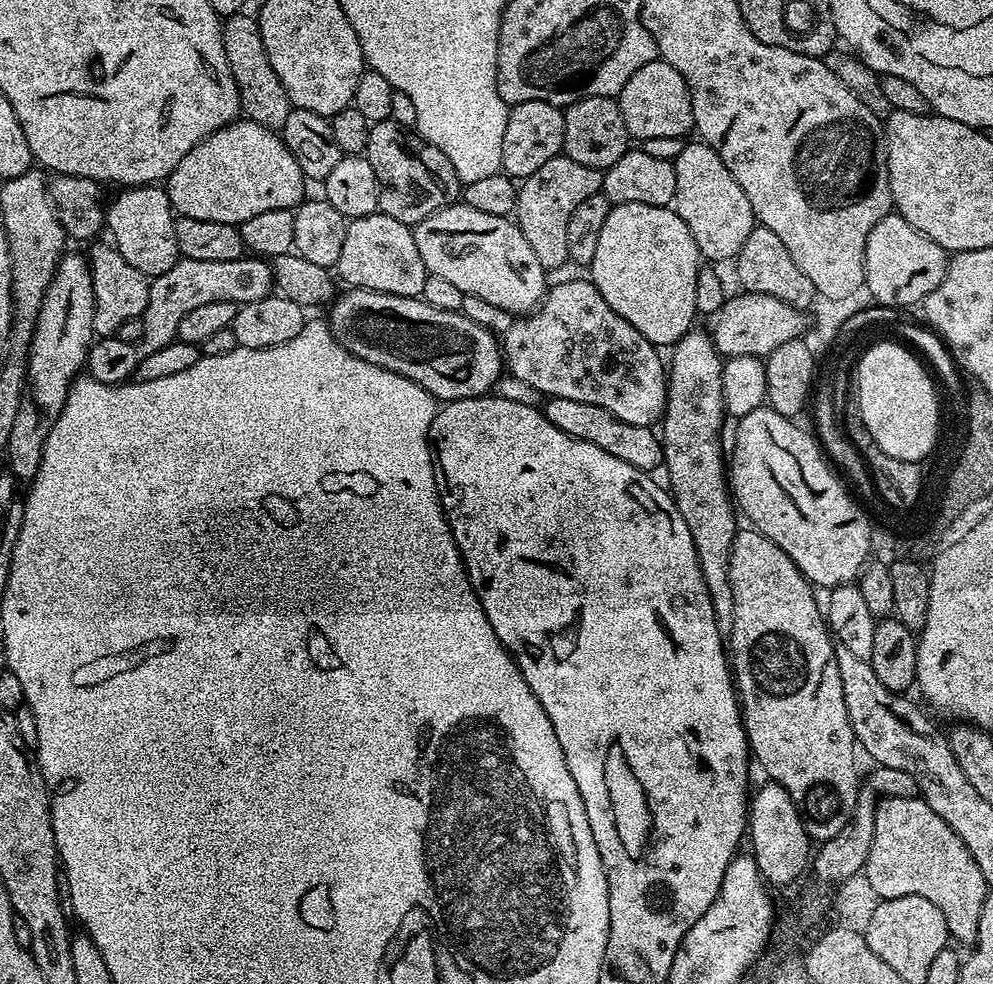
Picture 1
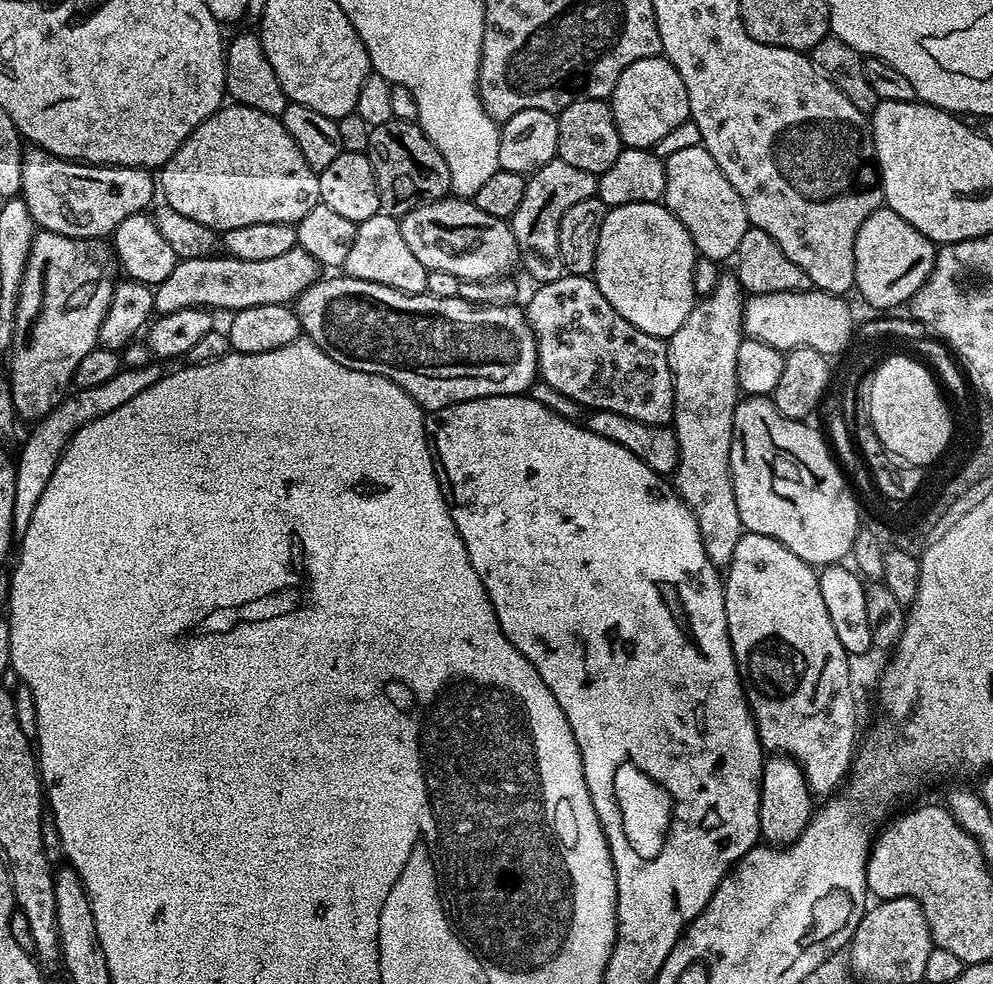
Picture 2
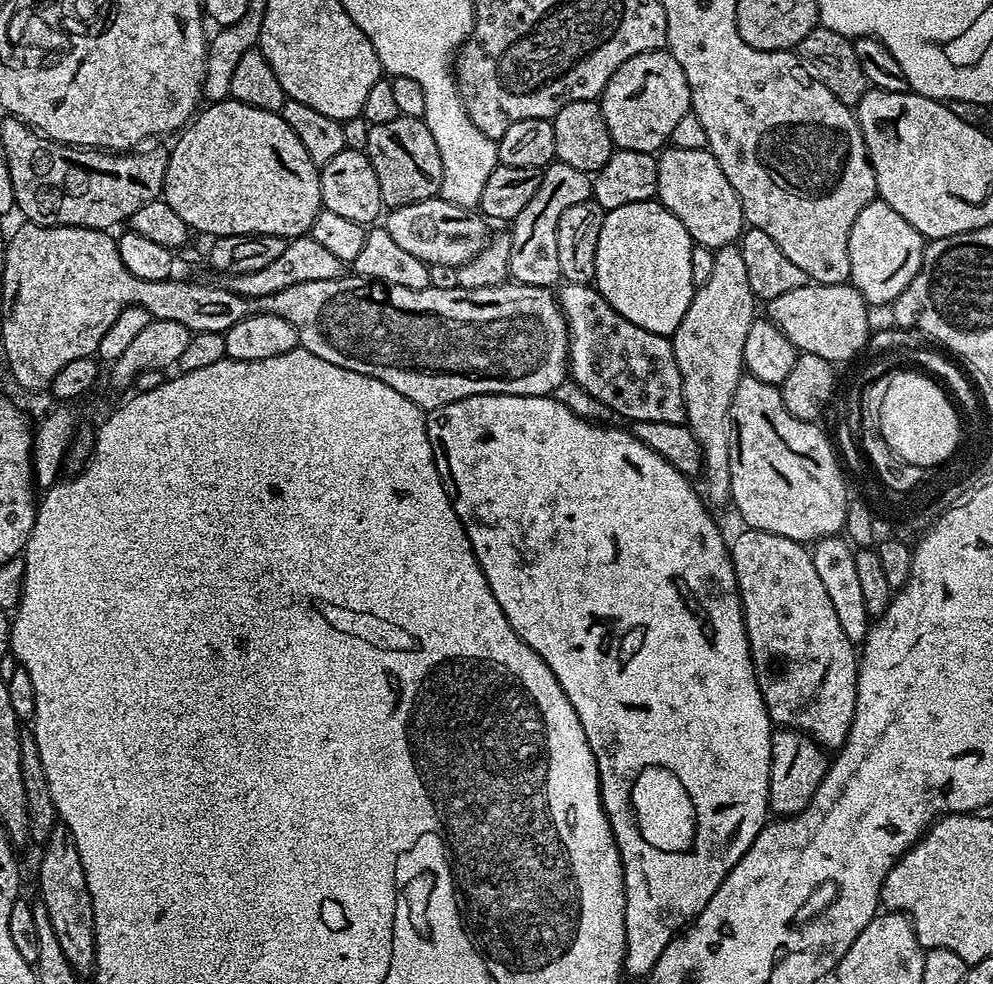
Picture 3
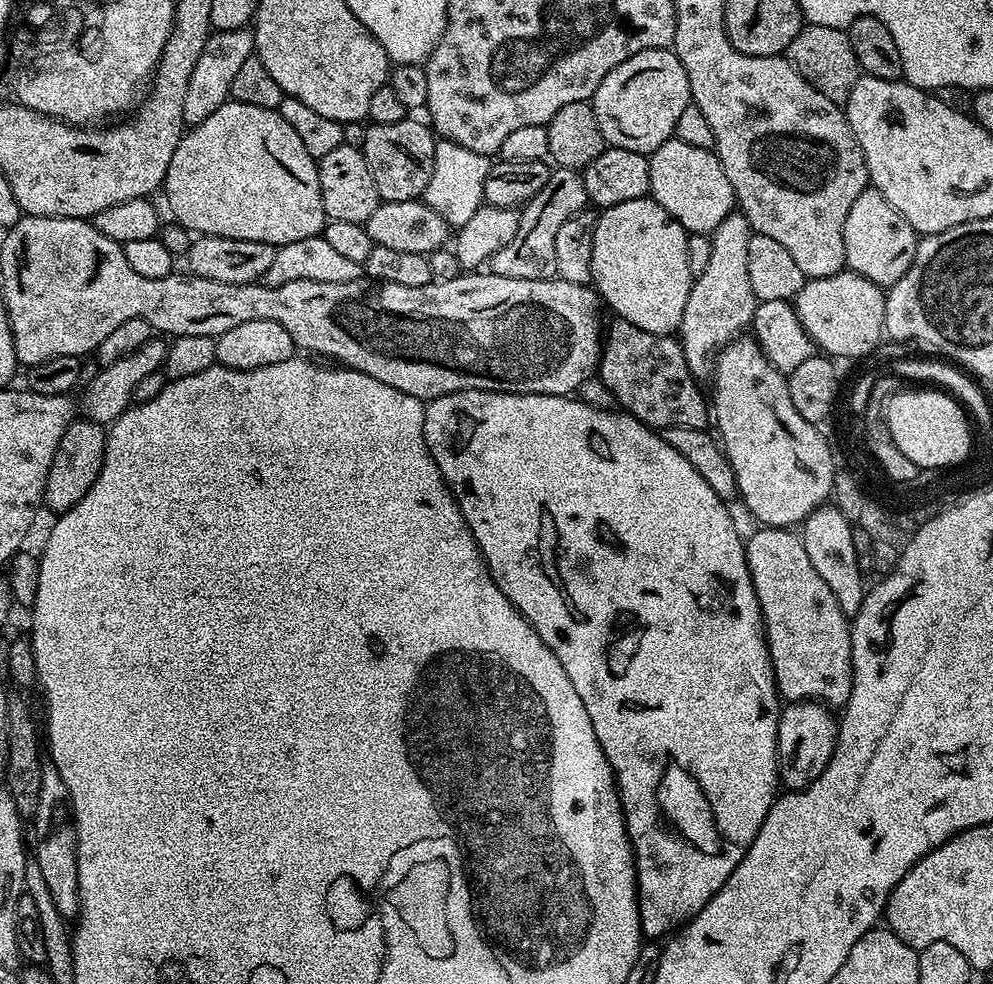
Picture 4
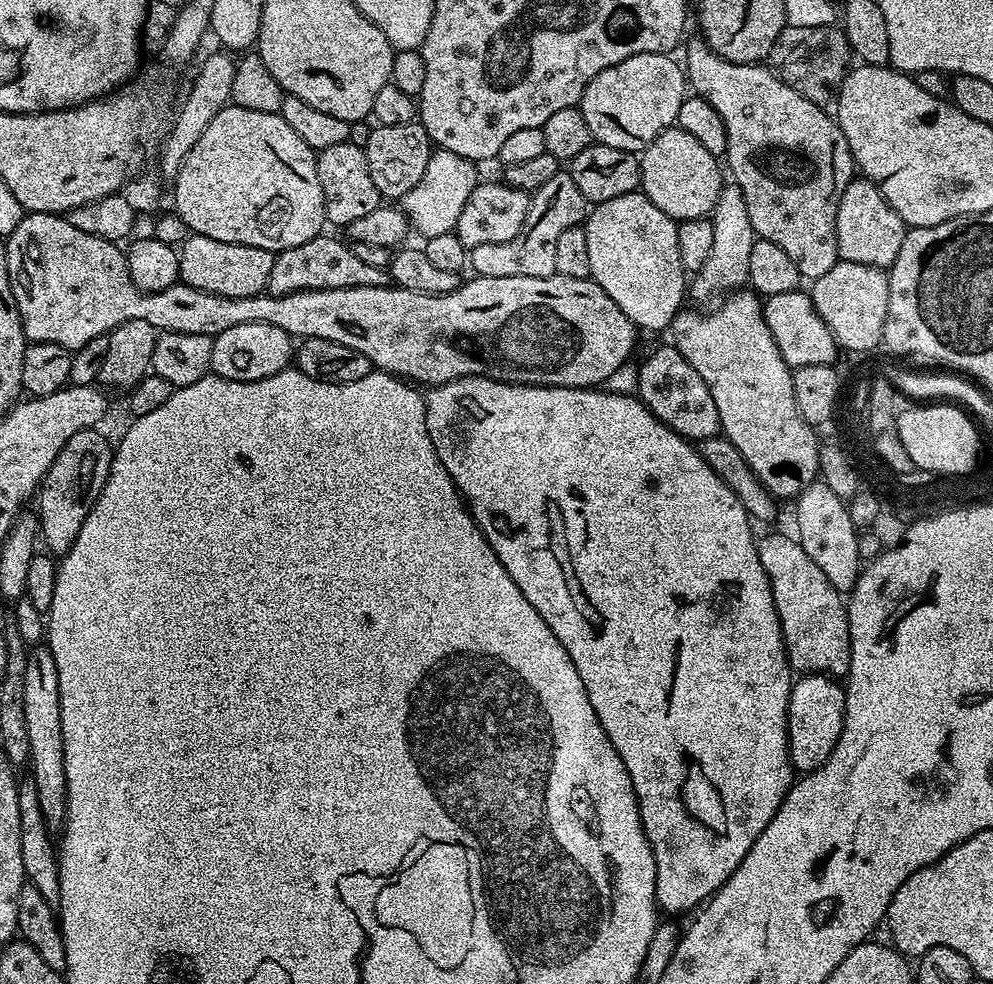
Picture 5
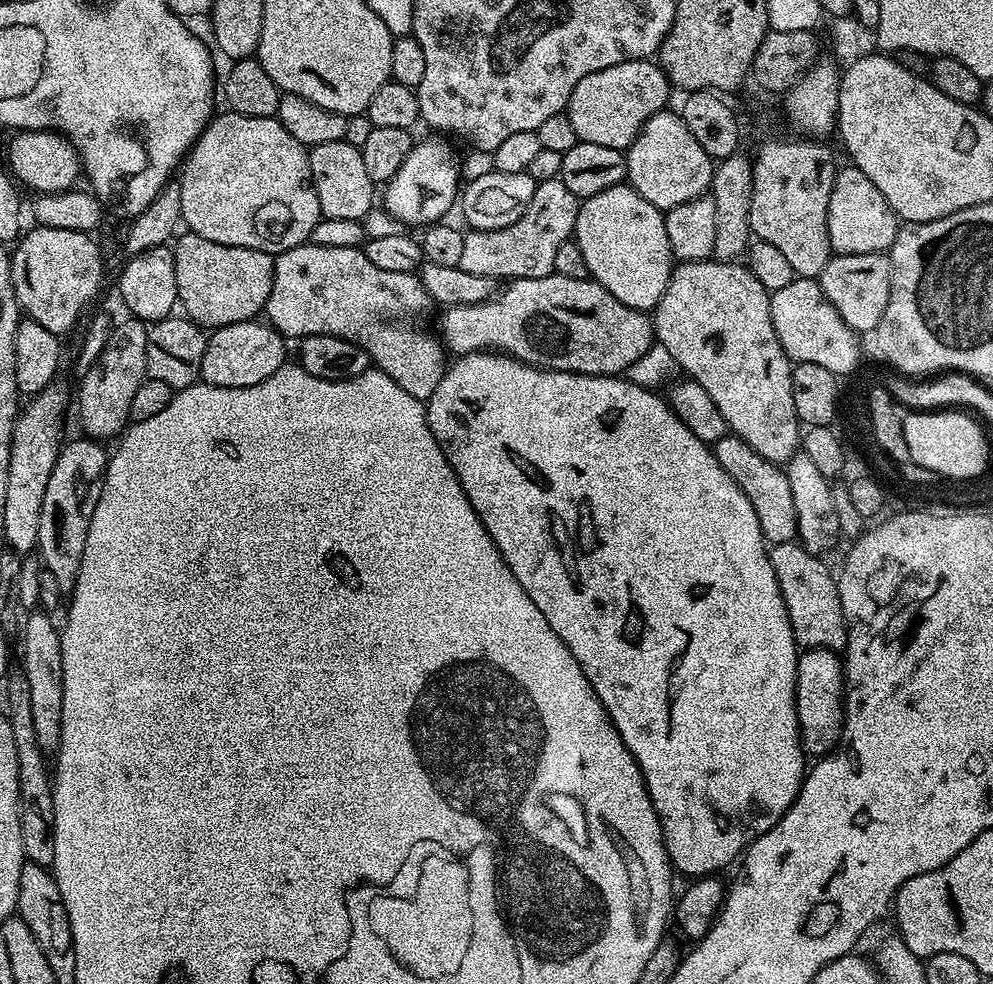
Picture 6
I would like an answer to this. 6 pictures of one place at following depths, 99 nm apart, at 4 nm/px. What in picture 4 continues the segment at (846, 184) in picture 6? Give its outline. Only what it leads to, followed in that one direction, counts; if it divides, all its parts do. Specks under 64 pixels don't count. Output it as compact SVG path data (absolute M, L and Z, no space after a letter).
M869 186L858 194L854 206L850 206L850 214L846 214L844 227L844 262L851 271L887 290L910 270L917 243L918 234L910 222L886 202L877 188Z

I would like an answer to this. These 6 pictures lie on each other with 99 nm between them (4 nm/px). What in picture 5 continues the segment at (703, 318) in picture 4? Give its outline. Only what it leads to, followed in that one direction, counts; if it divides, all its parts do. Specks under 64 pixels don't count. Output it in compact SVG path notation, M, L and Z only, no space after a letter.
M735 182L725 183L710 219L714 226L714 242L710 246L710 258L706 258L699 272L691 277L691 299L693 296L696 300L715 301L748 284L750 250L758 237L750 226L750 214L746 214L746 198L742 198L742 190Z

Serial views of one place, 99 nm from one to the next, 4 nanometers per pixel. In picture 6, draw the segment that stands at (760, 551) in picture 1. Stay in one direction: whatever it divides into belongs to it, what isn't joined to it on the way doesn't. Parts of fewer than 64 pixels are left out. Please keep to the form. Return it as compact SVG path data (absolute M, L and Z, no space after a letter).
M796 540L771 545L768 557L770 566L774 566L774 578L778 578L778 590L782 590L782 602L786 602L786 614L797 645L801 649L847 649L848 627L842 614L840 586L833 569L831 572L817 553L808 552Z

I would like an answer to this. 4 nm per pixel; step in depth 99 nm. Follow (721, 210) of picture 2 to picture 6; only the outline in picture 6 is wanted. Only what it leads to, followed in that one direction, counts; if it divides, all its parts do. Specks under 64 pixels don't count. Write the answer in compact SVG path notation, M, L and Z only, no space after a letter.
M665 110L651 116L626 150L627 183L635 192L642 194L646 202L661 210L682 206L682 202L705 195L712 186L714 160L690 134L681 113L672 111Z

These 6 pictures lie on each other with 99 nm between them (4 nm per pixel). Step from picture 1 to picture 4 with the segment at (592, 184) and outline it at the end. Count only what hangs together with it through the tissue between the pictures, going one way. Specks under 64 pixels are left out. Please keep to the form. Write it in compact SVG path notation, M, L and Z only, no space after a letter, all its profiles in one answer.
M556 168L546 186L542 186L542 190L538 190L538 194L523 205L518 234L514 234L514 242L502 246L502 250L492 256L490 271L502 278L553 279L556 276L554 241L558 229L566 223L566 218L585 211L588 203L583 175L574 168Z

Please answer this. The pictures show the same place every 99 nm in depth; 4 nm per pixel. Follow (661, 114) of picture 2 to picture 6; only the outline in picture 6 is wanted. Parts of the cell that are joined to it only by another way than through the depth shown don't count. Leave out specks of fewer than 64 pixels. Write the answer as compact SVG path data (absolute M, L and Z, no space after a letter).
M651 59L627 60L618 62L618 66L606 66L606 70L586 74L586 78L574 86L574 94L570 94L566 114L574 126L577 141L627 150L644 123L669 107L668 92L668 76L659 63Z

